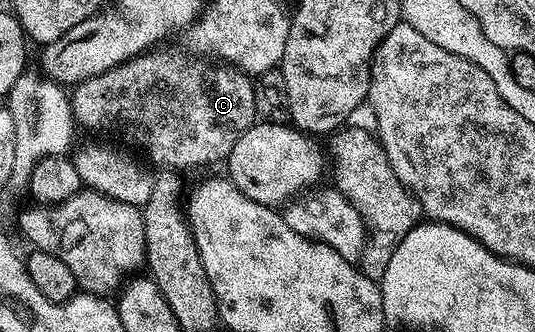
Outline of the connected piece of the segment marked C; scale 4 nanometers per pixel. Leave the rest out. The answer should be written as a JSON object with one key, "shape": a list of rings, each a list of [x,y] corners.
{"shape":[[[153,48],[140,54],[137,58],[132,58],[120,66],[110,68],[102,76],[94,76],[85,82],[77,82],[71,87],[70,97],[72,99],[72,116],[76,119],[77,127],[81,131],[89,130],[92,134],[105,134],[113,143],[121,147],[133,146],[136,150],[141,150],[150,161],[156,166],[161,166],[164,172],[185,172],[184,170],[196,170],[199,166],[212,166],[215,162],[223,163],[234,152],[234,144],[238,144],[238,138],[242,132],[246,132],[258,121],[258,111],[256,109],[256,88],[253,79],[244,71],[239,70],[223,60],[213,60],[211,57],[199,58],[196,54],[187,54],[184,50],[164,50],[165,48]]]}

